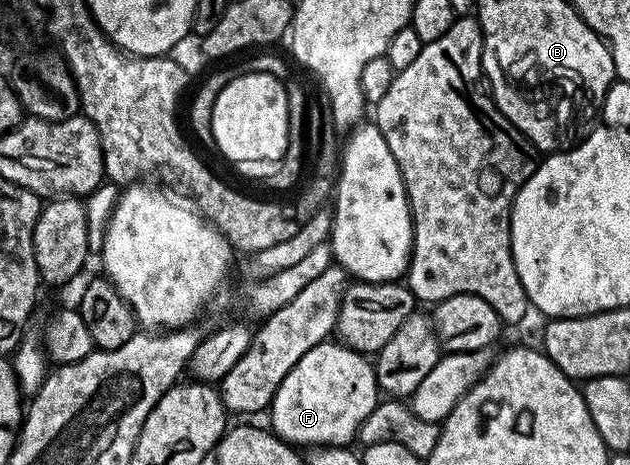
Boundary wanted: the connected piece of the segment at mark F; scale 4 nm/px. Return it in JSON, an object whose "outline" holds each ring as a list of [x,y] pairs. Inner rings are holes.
{"outline":[[[338,341],[319,343],[309,349],[309,353],[305,353],[305,357],[301,357],[301,361],[297,361],[297,365],[289,369],[289,373],[285,373],[285,381],[281,381],[269,408],[269,427],[279,438],[303,449],[342,447],[358,436],[359,426],[365,421],[365,417],[369,417],[369,413],[373,413],[379,402],[381,392],[375,376],[375,364],[364,352],[355,351]]]}

